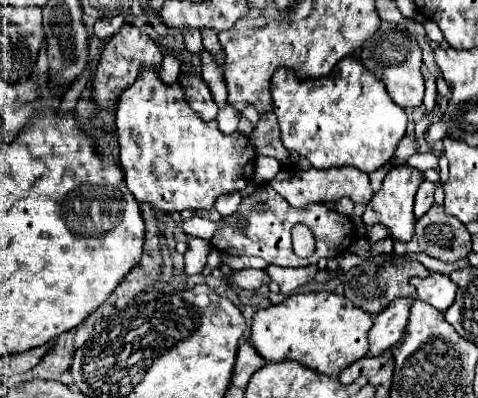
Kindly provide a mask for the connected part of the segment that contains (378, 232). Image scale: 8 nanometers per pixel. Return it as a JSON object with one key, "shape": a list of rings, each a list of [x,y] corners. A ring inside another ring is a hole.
{"shape":[[[375,224],[373,227],[369,227],[369,231],[367,231],[367,237],[369,237],[369,241],[371,241],[371,243],[381,241],[381,239],[385,239],[385,237],[390,236],[391,234],[389,230],[381,224]]]}

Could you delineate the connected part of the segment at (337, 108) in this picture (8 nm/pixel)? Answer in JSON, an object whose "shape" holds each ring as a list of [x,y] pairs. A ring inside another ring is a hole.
{"shape":[[[355,57],[341,59],[339,75],[331,73],[317,79],[297,79],[281,67],[271,79],[271,97],[275,115],[279,115],[283,145],[307,157],[315,169],[351,165],[371,173],[391,161],[405,135],[405,111],[393,103],[383,83]]]}

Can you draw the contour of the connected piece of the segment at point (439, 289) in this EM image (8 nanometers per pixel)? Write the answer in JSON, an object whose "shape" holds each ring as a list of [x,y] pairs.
{"shape":[[[431,273],[425,279],[415,277],[415,279],[411,279],[411,285],[417,291],[417,299],[431,303],[439,311],[447,311],[451,307],[451,303],[455,301],[457,285],[443,273]]]}

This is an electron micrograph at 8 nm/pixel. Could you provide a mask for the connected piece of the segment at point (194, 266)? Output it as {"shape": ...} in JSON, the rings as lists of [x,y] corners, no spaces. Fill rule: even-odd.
{"shape":[[[193,237],[189,241],[189,251],[185,253],[185,275],[199,275],[207,265],[207,253],[211,245],[205,239]]]}

